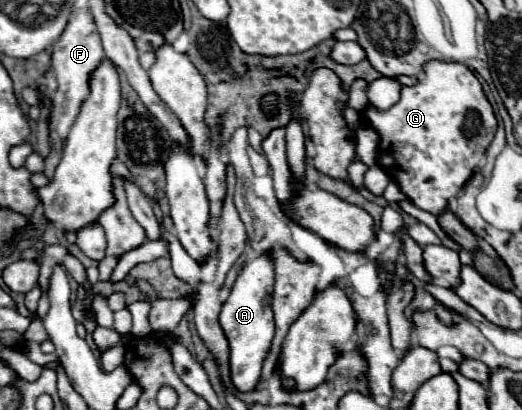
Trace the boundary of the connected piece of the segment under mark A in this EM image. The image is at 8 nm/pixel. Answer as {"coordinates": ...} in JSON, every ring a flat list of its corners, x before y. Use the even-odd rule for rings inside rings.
{"coordinates":[[263,253,241,269,219,313,219,325,229,341,231,381,237,391,253,391,257,387,261,365,263,359,267,357,267,347,271,347,271,339,275,333,275,323,271,323,271,307,267,307,267,303,271,303,271,283,273,283,271,259,267,253]]}

